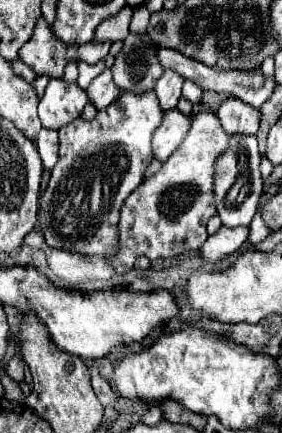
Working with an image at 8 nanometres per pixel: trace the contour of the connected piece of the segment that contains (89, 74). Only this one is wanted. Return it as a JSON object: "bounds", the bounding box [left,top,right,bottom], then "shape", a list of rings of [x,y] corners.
{"bounds":[77,59,105,89],"shape":[[[77,59],[77,69],[79,69],[77,85],[79,85],[81,89],[87,89],[89,83],[91,83],[91,79],[93,79],[95,75],[99,75],[99,73],[105,69],[105,61],[99,61],[97,65],[87,65],[85,61]]]}

